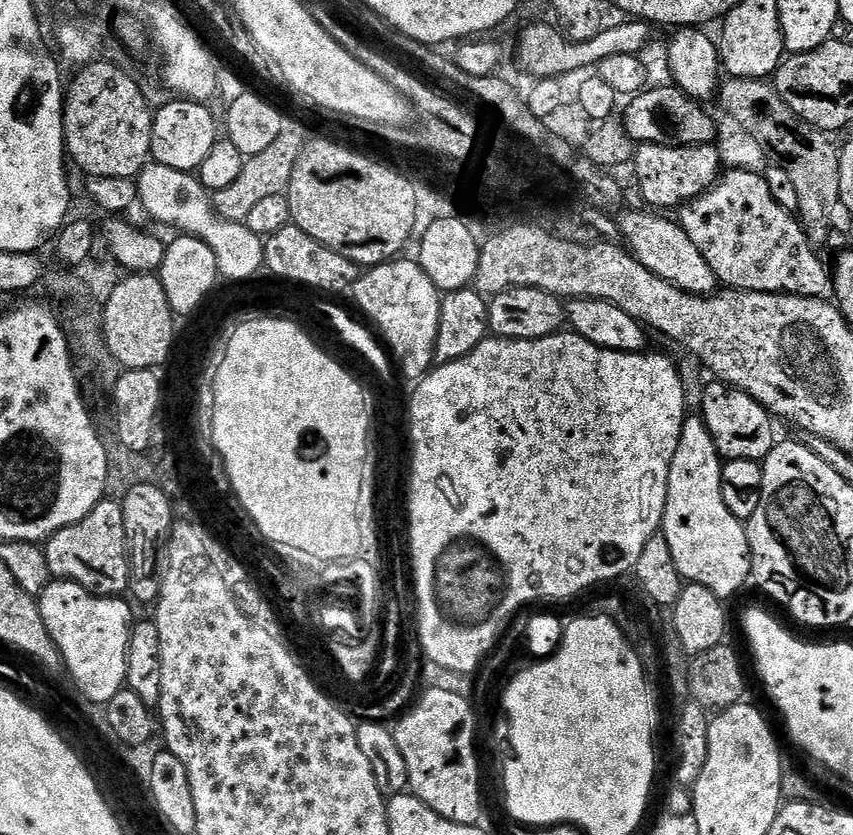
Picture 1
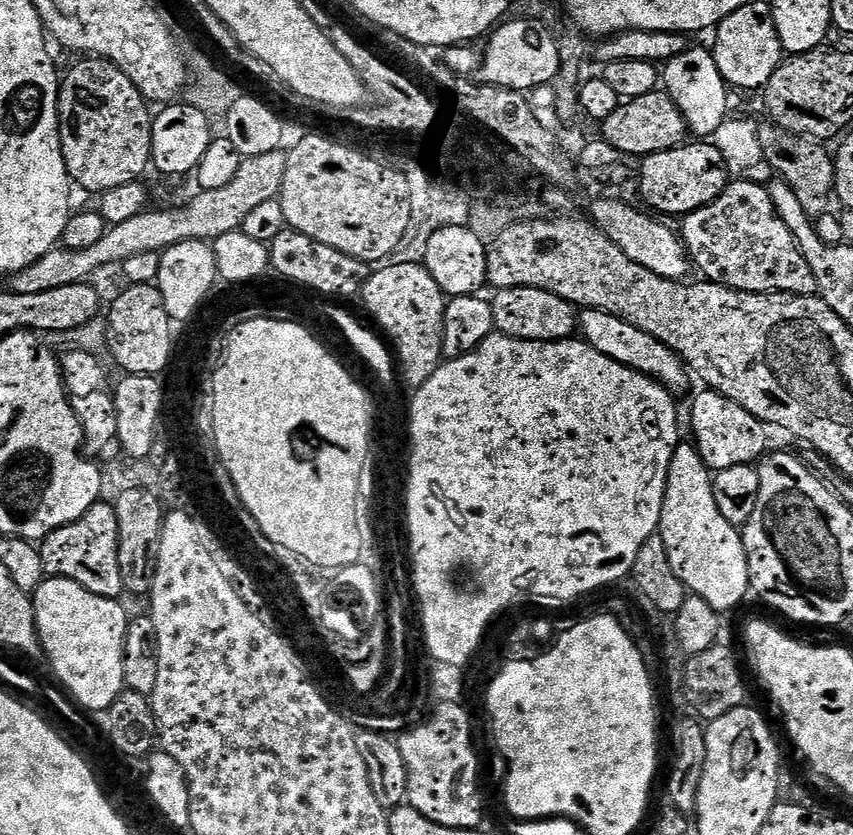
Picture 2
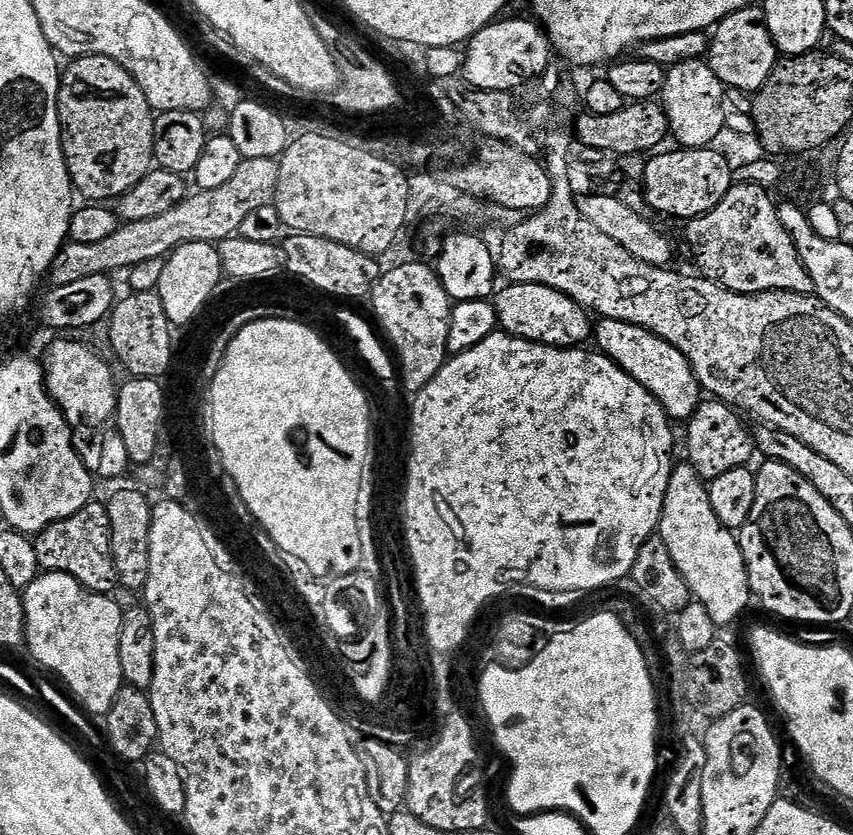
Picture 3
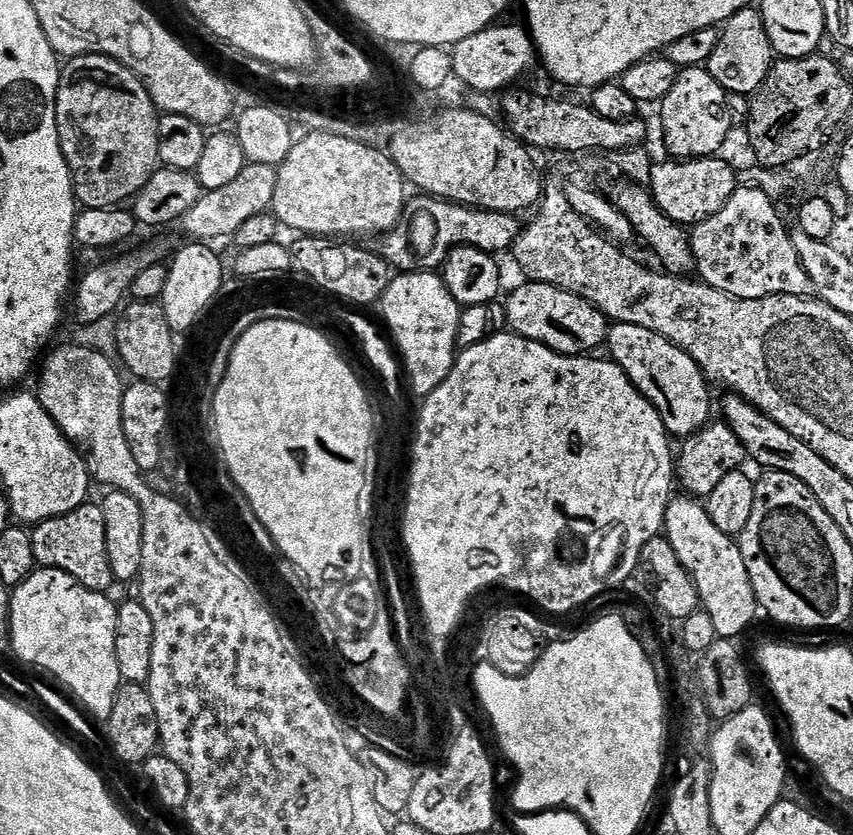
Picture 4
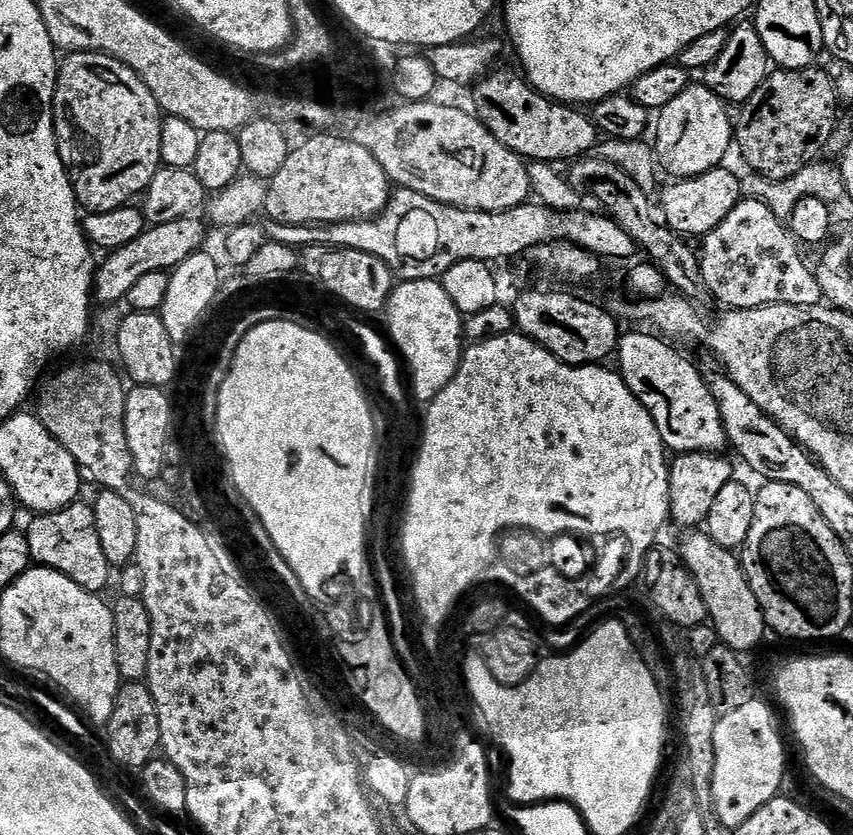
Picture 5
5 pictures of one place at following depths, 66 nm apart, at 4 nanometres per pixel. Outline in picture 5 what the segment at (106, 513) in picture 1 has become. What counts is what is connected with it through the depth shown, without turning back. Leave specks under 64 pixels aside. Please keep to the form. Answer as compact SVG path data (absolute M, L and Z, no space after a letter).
M77 502L57 512L37 515L33 520L36 521L26 528L33 561L66 574L66 578L78 582L78 586L87 592L103 593L108 584L110 565L102 550L102 538L98 538L95 508Z

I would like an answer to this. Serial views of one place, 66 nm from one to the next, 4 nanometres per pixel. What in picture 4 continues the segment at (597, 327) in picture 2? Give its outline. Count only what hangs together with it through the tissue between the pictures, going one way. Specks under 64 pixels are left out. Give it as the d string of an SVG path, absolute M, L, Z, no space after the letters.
M613 323L608 330L606 348L607 351L612 351L610 353L611 359L620 365L620 369L627 374L634 387L650 401L654 410L658 410L669 437L687 438L693 436L709 423L710 417L708 415L712 412L712 396L708 393L710 384L700 367L694 362L694 358L690 358L690 354L686 354L666 338L633 324Z

